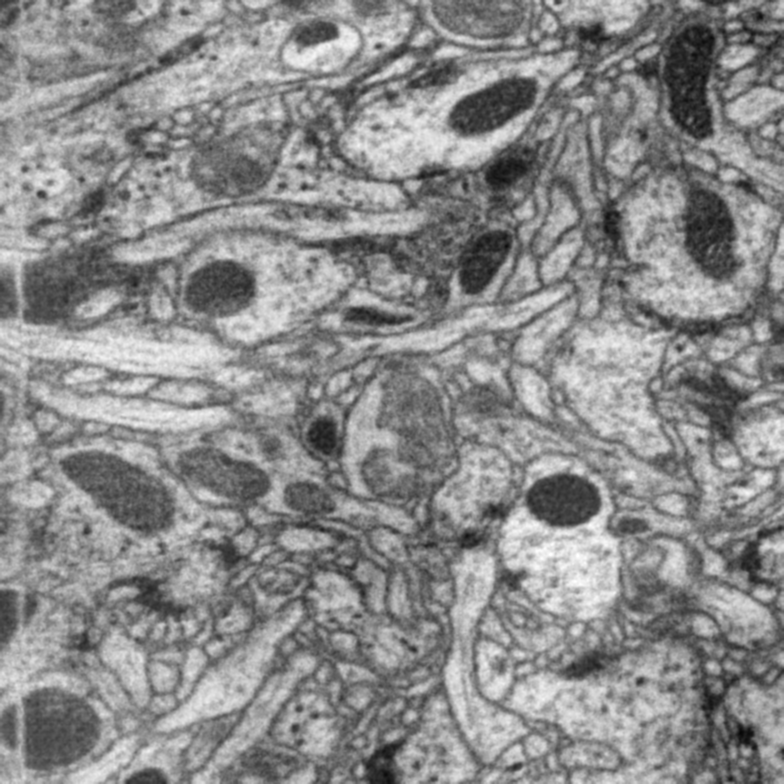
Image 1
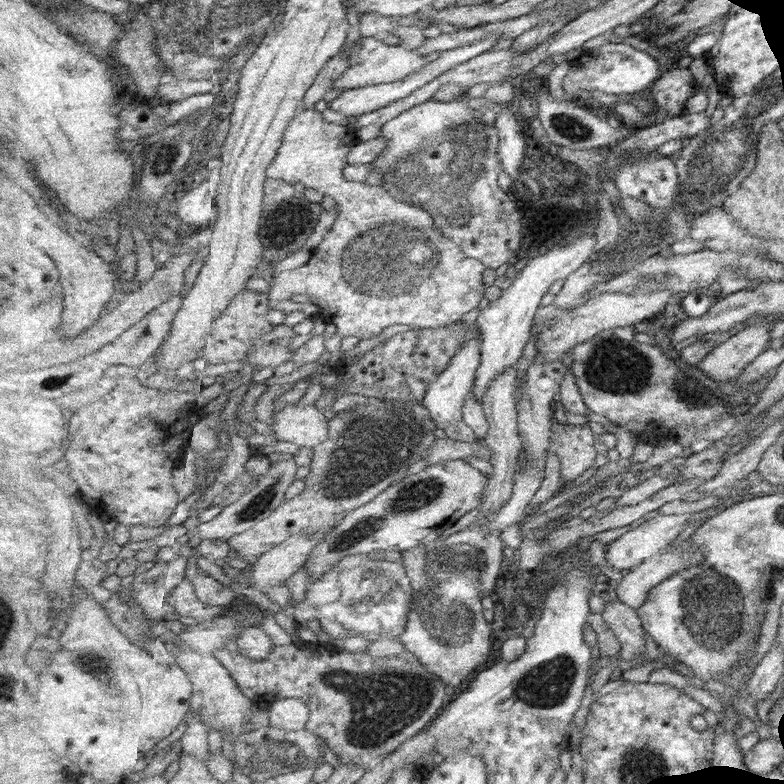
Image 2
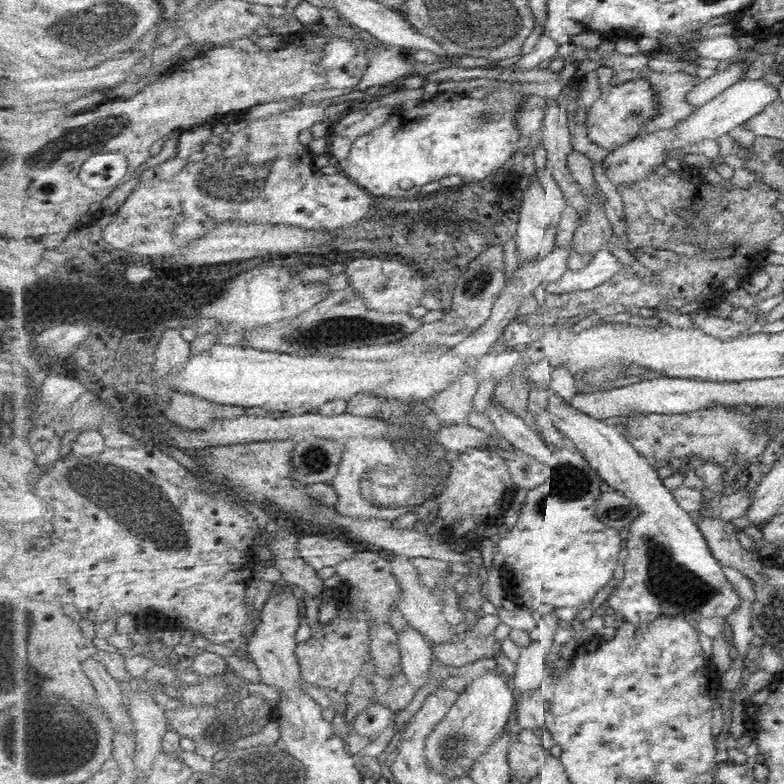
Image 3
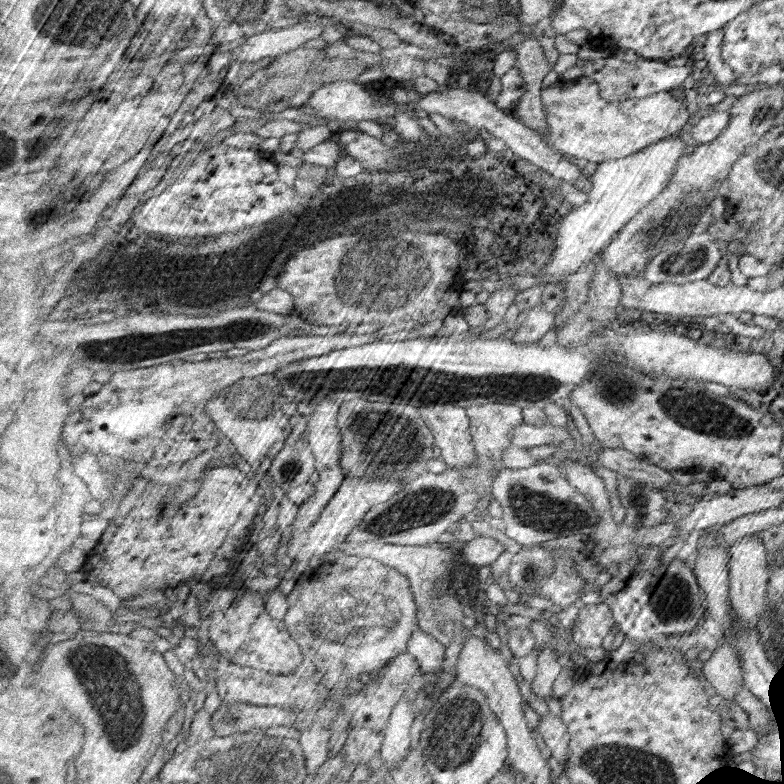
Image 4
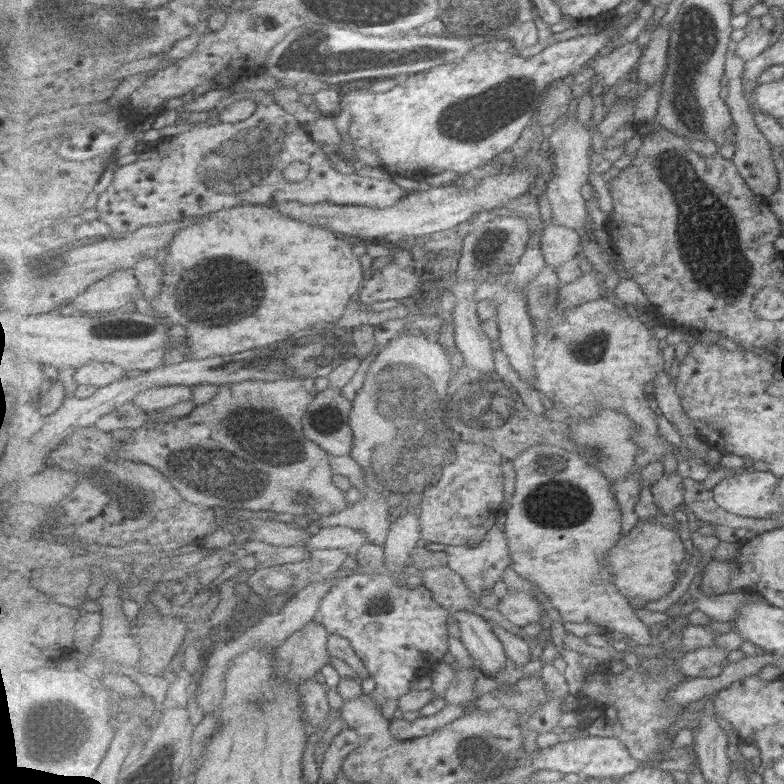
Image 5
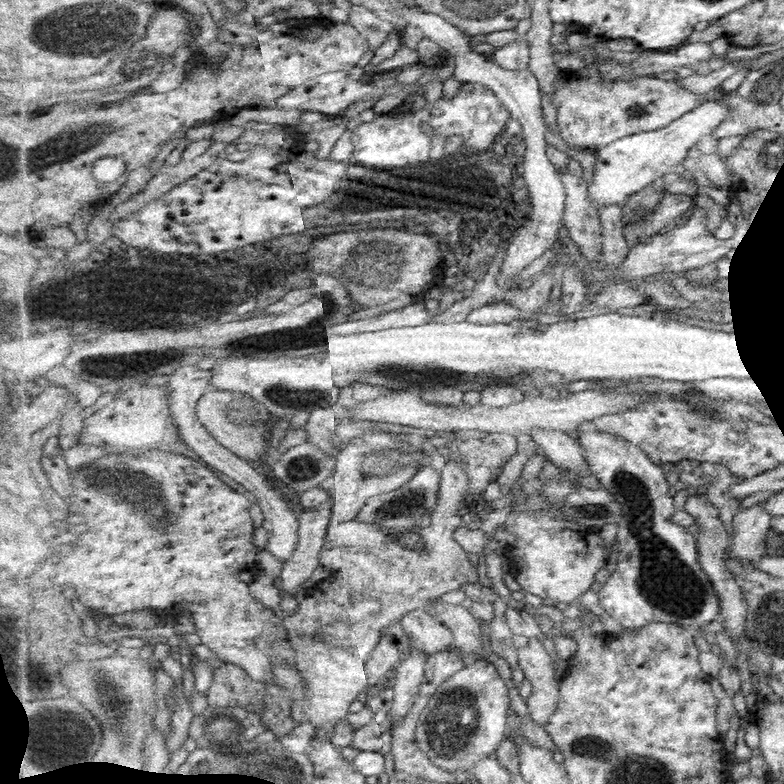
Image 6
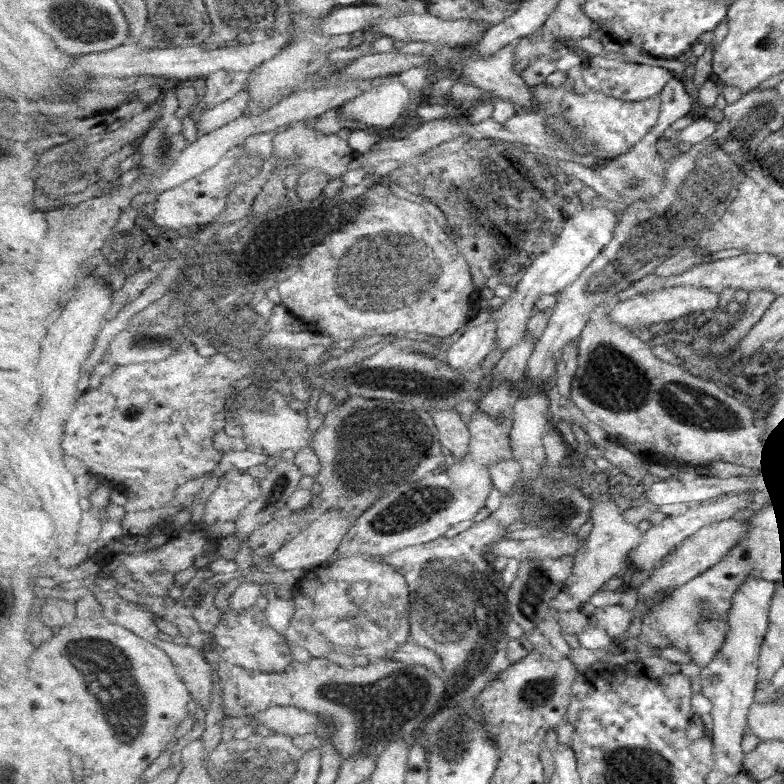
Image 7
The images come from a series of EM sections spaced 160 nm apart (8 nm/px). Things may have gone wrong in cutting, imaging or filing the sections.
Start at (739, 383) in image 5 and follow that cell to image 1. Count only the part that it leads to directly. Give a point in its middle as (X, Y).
(765, 437)

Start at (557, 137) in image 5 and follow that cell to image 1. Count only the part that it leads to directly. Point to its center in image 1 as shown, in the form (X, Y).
(564, 214)

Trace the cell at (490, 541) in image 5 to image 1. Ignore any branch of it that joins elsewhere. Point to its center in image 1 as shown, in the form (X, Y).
(490, 731)

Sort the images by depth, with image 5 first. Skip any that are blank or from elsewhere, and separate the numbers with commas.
5, 1, 3, 6, 4, 7, 2

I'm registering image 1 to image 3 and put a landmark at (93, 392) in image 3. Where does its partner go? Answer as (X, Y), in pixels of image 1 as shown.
(93, 380)

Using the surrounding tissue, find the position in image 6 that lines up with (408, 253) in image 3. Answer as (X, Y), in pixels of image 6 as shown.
(406, 230)

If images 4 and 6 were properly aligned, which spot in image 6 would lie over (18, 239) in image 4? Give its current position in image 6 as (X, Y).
(20, 250)

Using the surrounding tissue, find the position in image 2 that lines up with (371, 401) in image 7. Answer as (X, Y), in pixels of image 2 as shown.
(372, 390)

